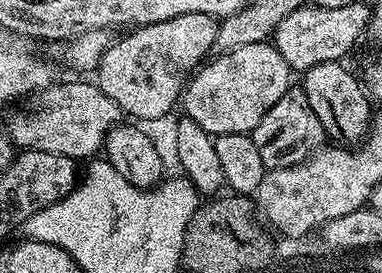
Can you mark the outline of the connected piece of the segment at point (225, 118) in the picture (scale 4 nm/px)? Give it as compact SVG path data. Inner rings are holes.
M270 42L241 45L241 49L215 55L192 74L181 96L181 107L187 110L184 111L186 118L197 121L212 137L225 133L250 135L261 117L265 117L292 86L291 78L290 65Z

